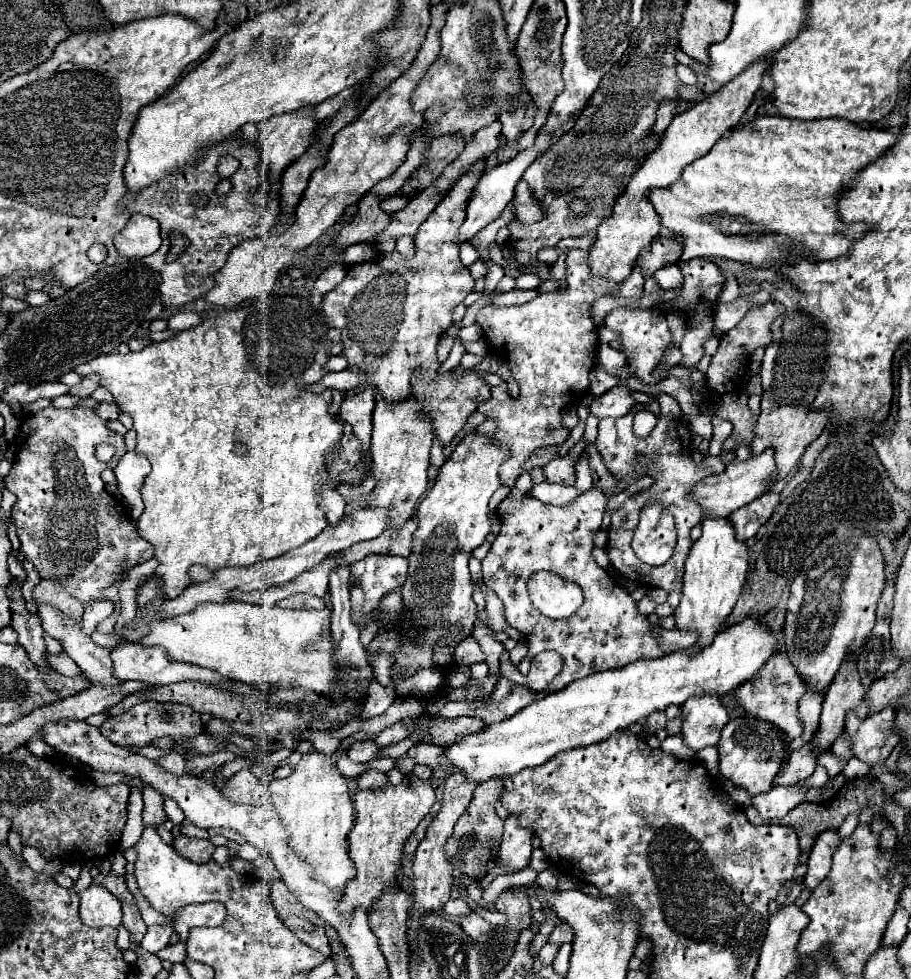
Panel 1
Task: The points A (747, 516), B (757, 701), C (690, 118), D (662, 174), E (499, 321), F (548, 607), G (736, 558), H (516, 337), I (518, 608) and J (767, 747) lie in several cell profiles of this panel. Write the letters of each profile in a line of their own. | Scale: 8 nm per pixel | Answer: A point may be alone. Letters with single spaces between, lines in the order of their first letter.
A
B
C D
E H
F
G
I
J

